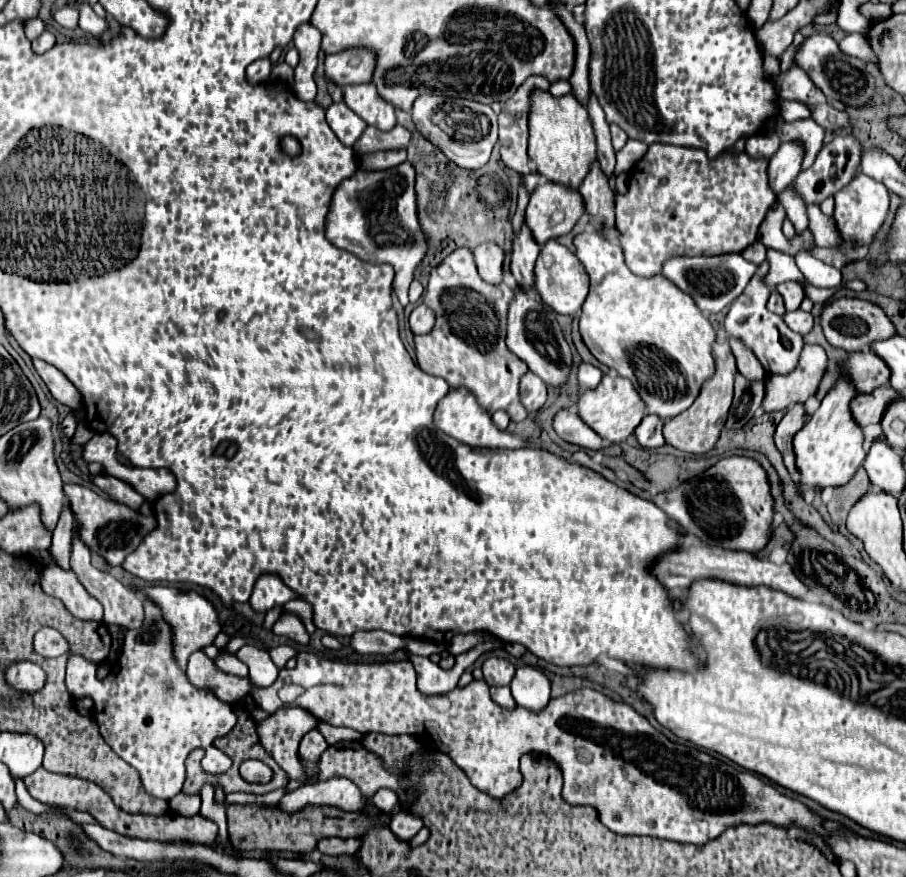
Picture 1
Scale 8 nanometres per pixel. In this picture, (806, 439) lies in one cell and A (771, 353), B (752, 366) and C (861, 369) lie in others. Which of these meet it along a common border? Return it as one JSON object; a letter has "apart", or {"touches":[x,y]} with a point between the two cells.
{"A":"apart","B":"apart","C":{"touches":[850,382]}}

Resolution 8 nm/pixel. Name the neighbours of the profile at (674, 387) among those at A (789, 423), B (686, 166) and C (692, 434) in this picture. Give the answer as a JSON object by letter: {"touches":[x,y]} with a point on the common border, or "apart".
{"A":"apart","B":{"touches":[629,267]},"C":{"touches":[698,394]}}

